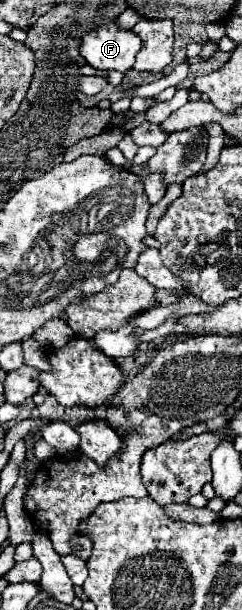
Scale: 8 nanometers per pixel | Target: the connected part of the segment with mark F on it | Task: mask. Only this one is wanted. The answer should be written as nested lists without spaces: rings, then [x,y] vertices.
[[[115,20],[93,28],[81,38],[79,52],[85,62],[97,70],[127,72],[133,68],[135,54],[141,50],[141,38],[121,28]]]

